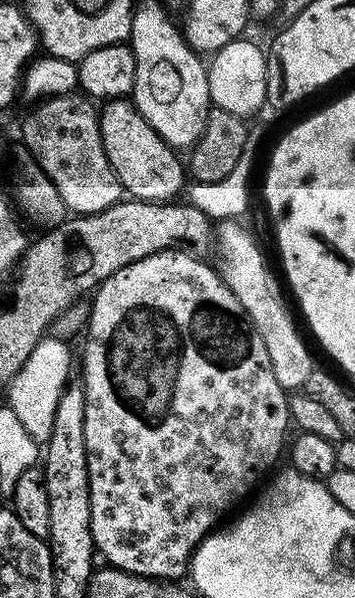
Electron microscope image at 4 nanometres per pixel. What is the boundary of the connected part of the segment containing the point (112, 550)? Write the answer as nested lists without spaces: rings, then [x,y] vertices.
[[[156,252],[111,274],[111,278],[103,281],[91,296],[93,309],[89,312],[83,379],[87,474],[91,490],[91,538],[94,549],[100,559],[101,556],[105,559],[102,561],[106,565],[120,568],[122,572],[129,572],[133,576],[148,576],[151,580],[177,582],[182,579],[180,576],[184,572],[186,575],[193,551],[226,519],[224,516],[240,500],[248,501],[254,495],[253,487],[257,483],[260,485],[278,467],[277,459],[280,456],[282,459],[287,444],[285,431],[291,428],[290,393],[281,385],[279,378],[275,378],[275,370],[271,370],[271,354],[267,354],[263,338],[258,334],[257,327],[249,321],[239,298],[235,298],[233,291],[221,279],[218,269],[213,266],[208,268],[201,260],[204,259],[187,252]]]

